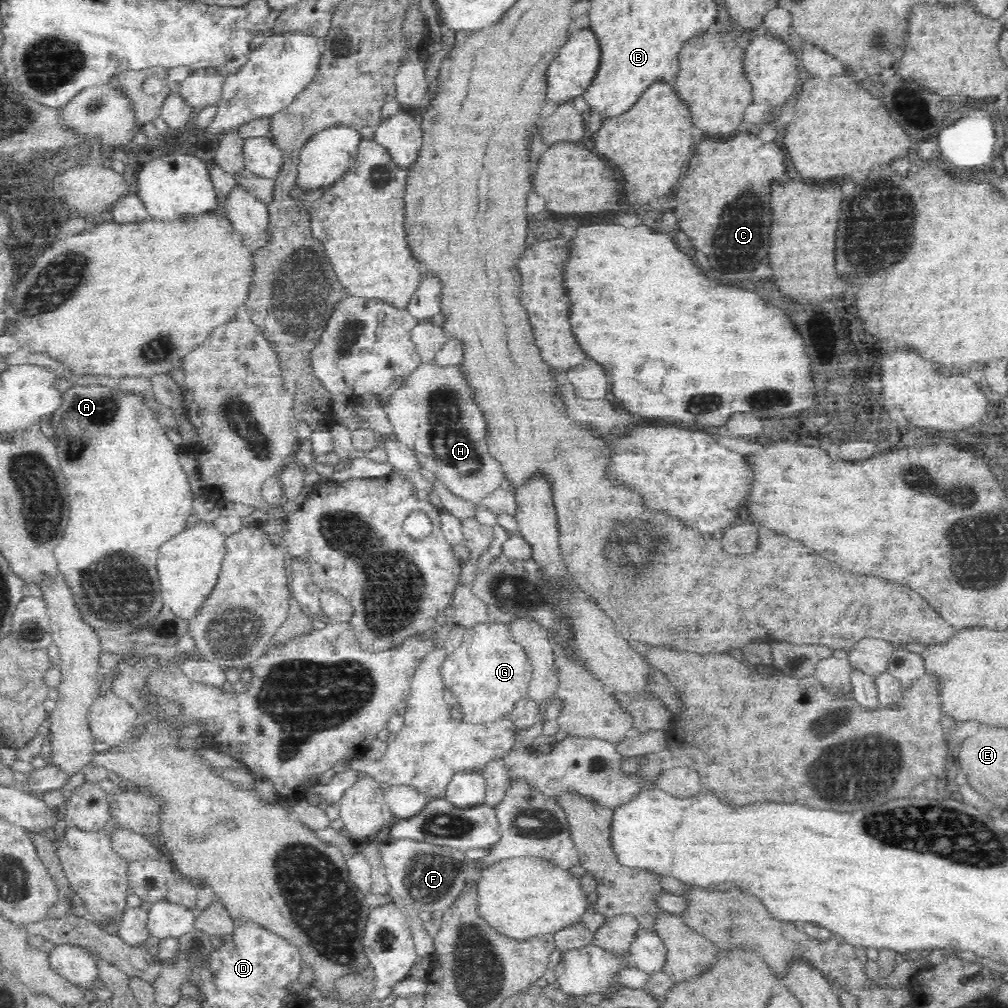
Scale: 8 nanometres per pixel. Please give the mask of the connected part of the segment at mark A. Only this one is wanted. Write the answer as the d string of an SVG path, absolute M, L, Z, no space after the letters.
M76 384L62 394L61 401L60 408L50 419L58 439L60 466L66 478L70 478L70 520L58 548L54 550L56 564L62 581L72 592L84 624L103 639L129 642L136 630L146 628L158 618L164 606L156 572L158 548L186 530L190 514L194 520L195 497L190 492L189 476L179 463L183 448L169 440L165 428L158 423L140 393L122 391L114 384L105 387Z

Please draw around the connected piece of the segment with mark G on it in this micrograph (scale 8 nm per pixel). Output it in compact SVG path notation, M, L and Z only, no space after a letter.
M486 621L466 630L459 647L448 654L440 673L446 687L458 695L463 719L488 724L510 713L516 702L526 696L532 671L527 652L514 639L512 629L504 623Z

